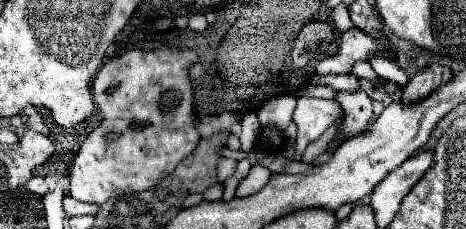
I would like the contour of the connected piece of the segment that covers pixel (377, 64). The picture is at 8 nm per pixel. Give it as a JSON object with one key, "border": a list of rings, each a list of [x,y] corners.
{"border":[[[369,56],[367,62],[371,64],[371,68],[373,68],[381,78],[393,80],[393,82],[397,82],[399,86],[405,86],[405,84],[407,84],[407,76],[405,76],[405,72],[397,66],[397,62],[391,62],[391,60],[381,58],[381,56]]]}

